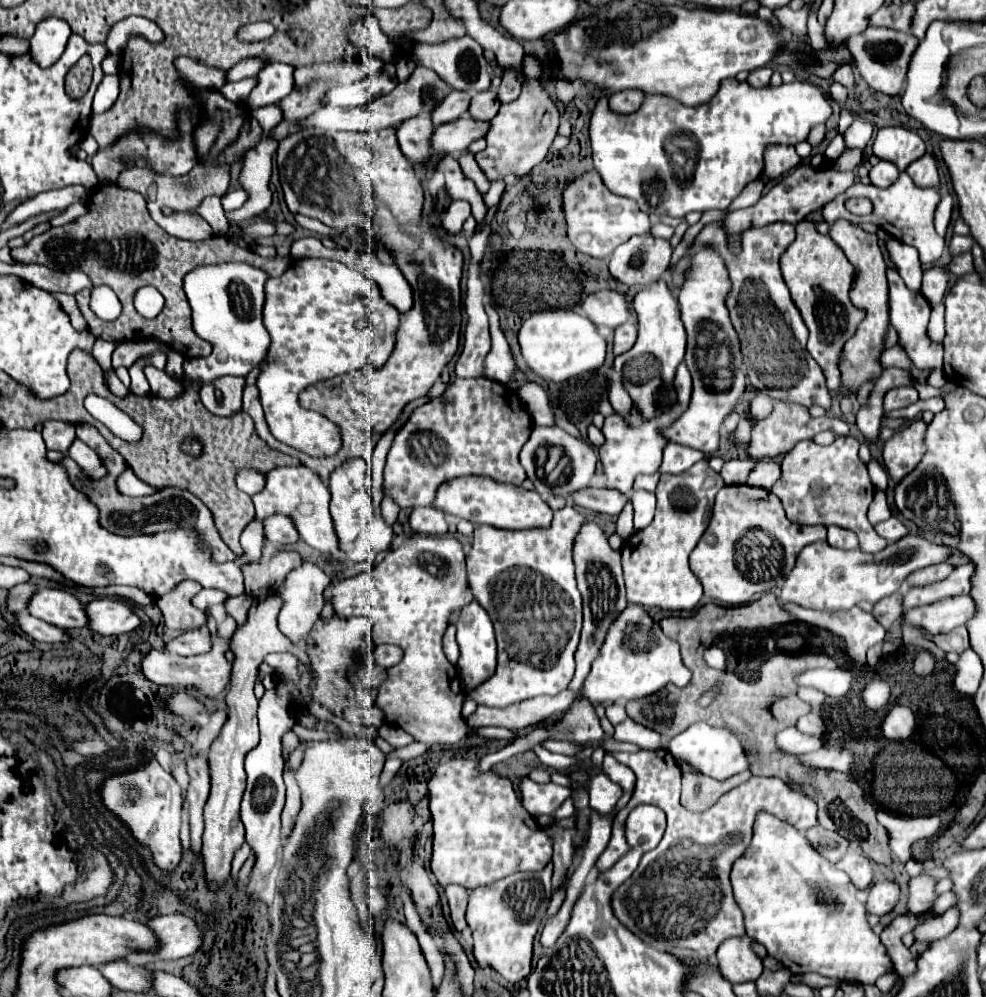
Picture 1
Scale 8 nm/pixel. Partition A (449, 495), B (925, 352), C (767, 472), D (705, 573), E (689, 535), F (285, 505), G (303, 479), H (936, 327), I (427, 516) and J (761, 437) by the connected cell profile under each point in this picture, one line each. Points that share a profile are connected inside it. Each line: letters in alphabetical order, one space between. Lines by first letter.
A
B
C
D
E
F G
H
I
J

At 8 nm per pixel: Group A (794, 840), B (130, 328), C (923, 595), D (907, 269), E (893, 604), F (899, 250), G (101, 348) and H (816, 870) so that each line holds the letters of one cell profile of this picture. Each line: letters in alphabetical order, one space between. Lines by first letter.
A H
B
C
D F
E
G

